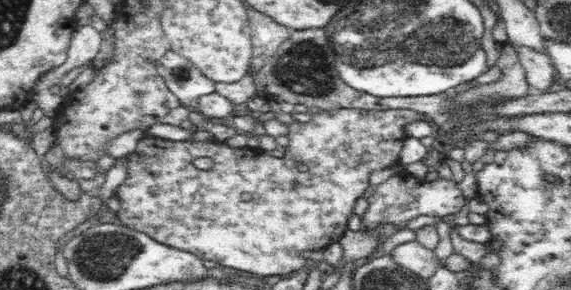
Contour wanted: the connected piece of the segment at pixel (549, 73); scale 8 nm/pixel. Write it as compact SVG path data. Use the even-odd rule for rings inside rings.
M513 46L522 67L525 69L527 84L538 93L552 91L555 88L555 70L551 59L545 52L537 52L525 46Z

